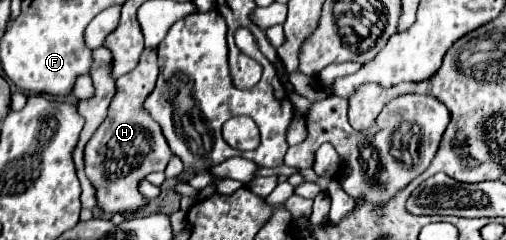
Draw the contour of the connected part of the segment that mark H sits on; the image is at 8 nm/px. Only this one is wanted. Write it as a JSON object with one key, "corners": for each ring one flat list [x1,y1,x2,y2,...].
{"corners":[[145,49,139,65,117,79,117,95,111,101,109,115,85,147,85,173,97,189,97,207,105,213,127,213,145,207,147,199,137,191,137,183,147,173,165,171,173,155,159,123,143,107,155,87,157,71,157,49]]}

